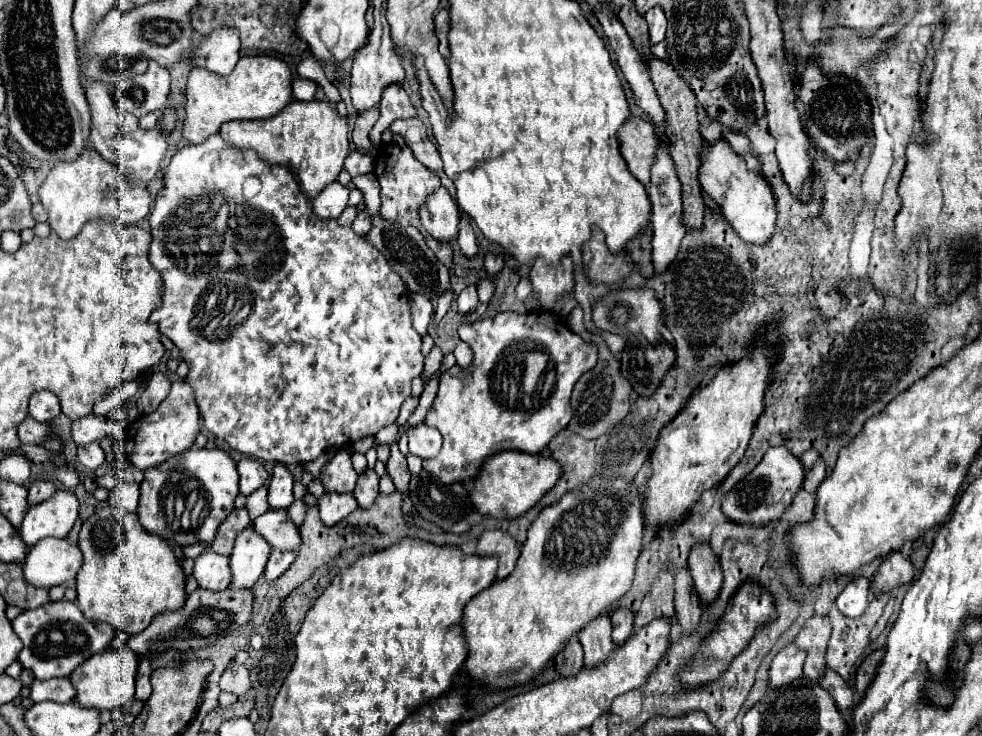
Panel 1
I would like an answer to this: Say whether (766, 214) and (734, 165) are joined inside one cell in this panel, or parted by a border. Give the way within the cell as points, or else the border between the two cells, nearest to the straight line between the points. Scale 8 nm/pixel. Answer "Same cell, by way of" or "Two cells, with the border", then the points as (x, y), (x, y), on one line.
Same cell, by way of (765, 215), (745, 184)

